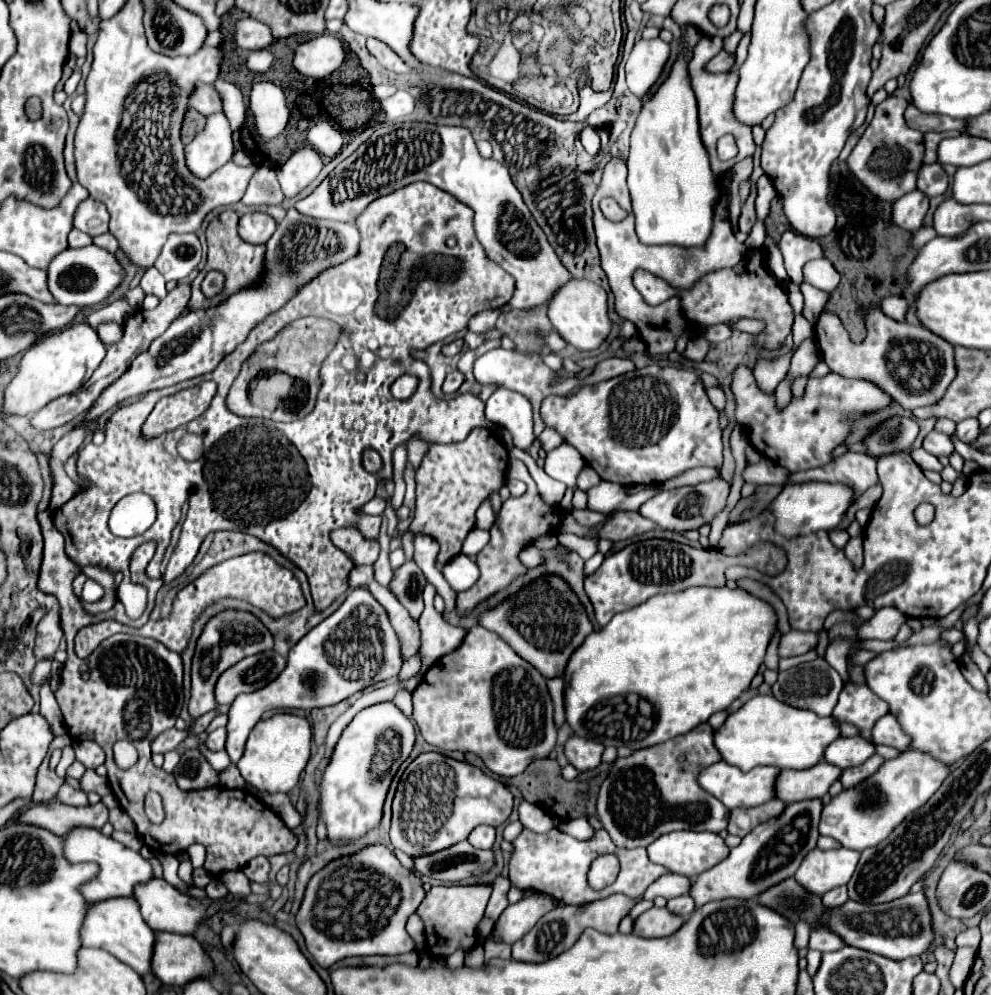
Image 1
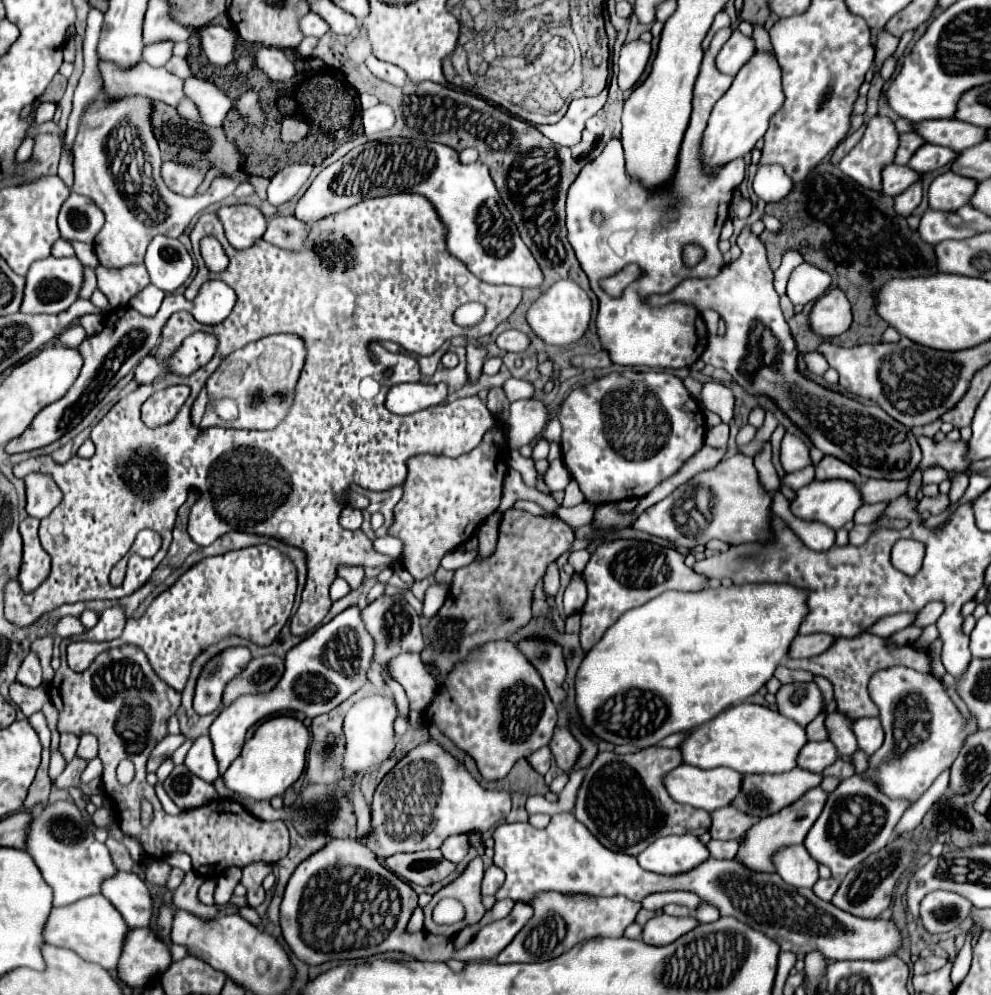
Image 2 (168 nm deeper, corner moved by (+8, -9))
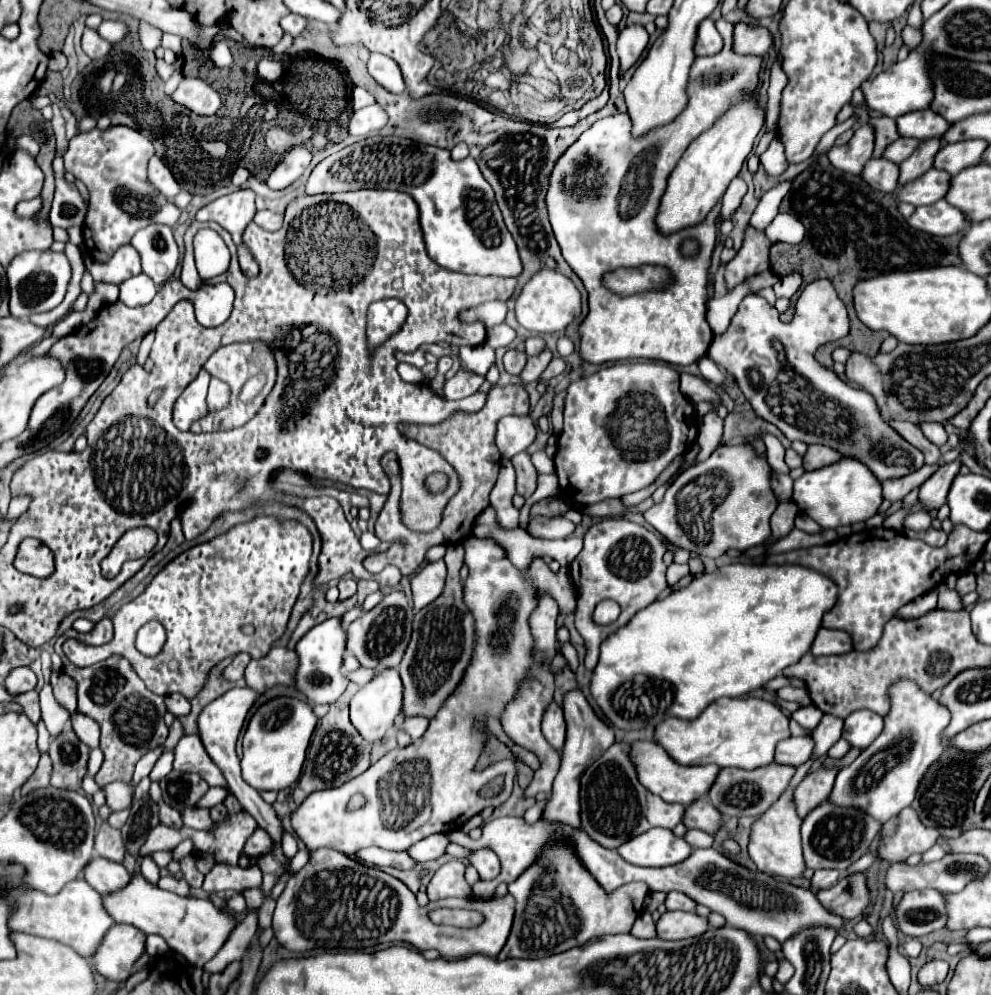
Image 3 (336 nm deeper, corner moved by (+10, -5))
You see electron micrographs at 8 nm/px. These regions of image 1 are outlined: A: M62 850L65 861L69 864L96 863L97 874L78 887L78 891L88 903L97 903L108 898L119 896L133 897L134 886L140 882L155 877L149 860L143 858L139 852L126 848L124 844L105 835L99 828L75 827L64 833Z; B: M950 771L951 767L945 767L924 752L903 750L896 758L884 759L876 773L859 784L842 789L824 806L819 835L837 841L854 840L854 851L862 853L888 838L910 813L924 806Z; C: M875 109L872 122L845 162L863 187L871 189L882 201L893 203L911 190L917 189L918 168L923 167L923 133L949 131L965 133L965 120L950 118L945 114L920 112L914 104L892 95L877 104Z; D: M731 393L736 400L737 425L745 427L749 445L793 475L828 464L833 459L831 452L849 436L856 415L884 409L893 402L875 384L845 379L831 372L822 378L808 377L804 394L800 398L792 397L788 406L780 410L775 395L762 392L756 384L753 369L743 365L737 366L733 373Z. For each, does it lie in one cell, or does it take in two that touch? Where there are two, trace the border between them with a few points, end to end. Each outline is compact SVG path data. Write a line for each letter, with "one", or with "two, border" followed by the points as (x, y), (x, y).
A: one
B: one
C: two, border (909, 103), (903, 112), (905, 123), (909, 127), (923, 132)
D: one

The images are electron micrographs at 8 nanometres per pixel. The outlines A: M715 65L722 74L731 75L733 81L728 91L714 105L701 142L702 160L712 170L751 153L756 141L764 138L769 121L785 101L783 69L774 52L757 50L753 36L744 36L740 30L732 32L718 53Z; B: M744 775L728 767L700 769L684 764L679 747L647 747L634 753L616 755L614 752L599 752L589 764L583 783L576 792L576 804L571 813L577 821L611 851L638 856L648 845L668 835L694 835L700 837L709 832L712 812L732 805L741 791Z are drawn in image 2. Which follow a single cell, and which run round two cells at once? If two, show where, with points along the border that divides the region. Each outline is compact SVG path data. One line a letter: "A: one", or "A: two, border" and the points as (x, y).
A: two, border (757, 50), (741, 66), (733, 78)
B: two, border (683, 764), (674, 768), (663, 779), (664, 788), (674, 800), (702, 808), (710, 814)

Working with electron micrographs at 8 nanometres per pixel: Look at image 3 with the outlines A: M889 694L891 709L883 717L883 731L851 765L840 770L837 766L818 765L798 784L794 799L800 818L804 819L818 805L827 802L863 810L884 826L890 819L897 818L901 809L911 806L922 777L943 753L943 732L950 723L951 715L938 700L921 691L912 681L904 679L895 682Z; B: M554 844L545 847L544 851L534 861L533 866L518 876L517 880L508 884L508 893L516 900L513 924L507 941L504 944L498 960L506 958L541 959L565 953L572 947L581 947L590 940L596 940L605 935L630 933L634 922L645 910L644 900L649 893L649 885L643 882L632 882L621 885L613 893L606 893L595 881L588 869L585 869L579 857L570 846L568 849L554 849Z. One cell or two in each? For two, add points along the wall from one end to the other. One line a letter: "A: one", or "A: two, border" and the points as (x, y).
A: two, border (839, 770), (835, 774), (834, 782), (825, 799), (826, 801)
B: one

